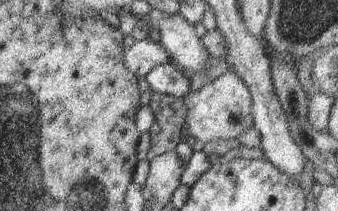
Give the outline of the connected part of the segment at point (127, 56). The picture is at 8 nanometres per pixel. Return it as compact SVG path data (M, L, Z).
M146 38L135 43L122 52L124 65L137 76L147 76L160 64L173 64L172 56L158 43Z

